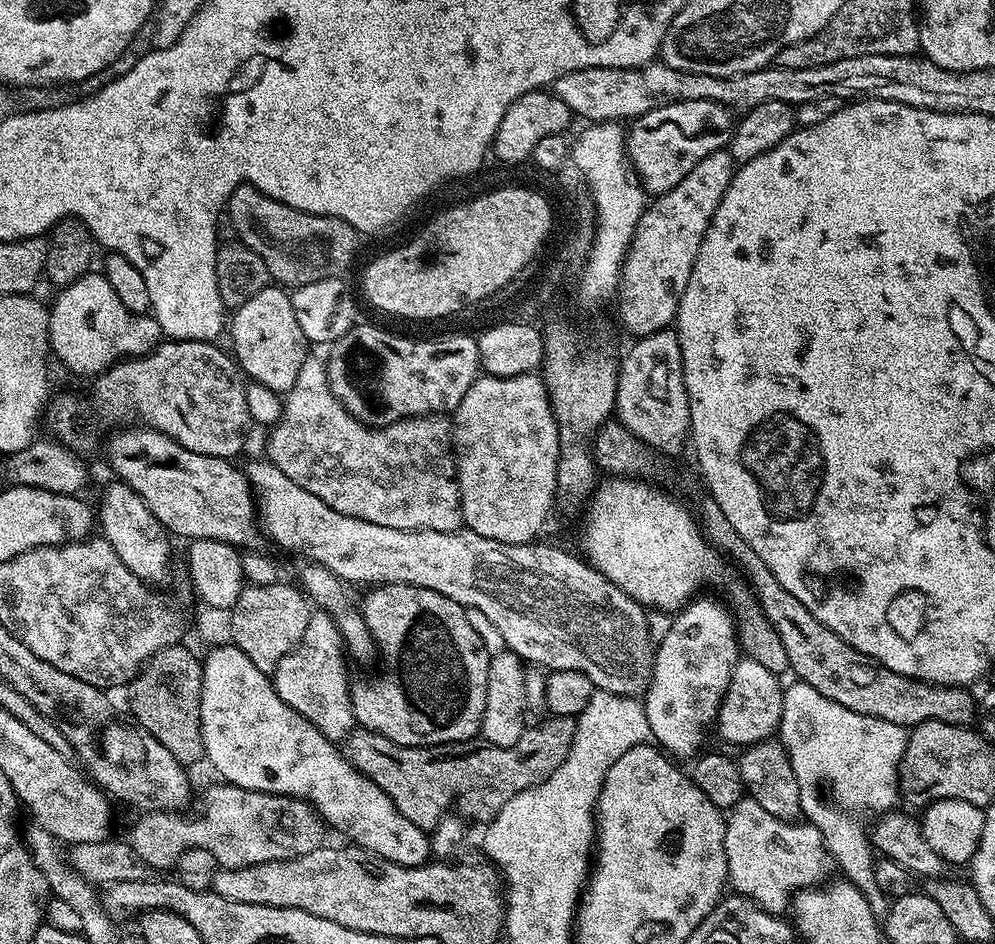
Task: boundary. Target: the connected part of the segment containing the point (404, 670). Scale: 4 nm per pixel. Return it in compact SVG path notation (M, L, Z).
M381 584L367 589L362 603L363 616L384 669L376 680L360 680L351 685L352 719L361 729L382 734L398 746L439 746L462 744L479 733L486 710L486 682L490 653L482 646L482 638L474 634L465 608L458 602L413 584Z

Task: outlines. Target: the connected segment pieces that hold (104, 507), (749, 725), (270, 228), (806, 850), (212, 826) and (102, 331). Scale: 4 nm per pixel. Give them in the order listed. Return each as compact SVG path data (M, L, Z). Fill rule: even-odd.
M115 482L104 492L98 504L98 532L110 546L114 546L114 554L126 562L126 566L134 575L152 586L160 586L168 576L168 563L172 560L172 548L168 545L170 533L150 514L150 506L130 490L123 482Z
M751 658L737 659L736 669L732 672L724 700L720 703L719 715L714 721L714 728L720 731L720 736L726 743L747 746L777 735L785 689L780 680L781 677L766 670L762 662Z
M249 184L238 186L234 194L230 194L226 220L232 223L233 230L240 235L237 236L239 243L254 250L254 254L266 262L269 277L288 290L318 282L322 278L343 277L356 256L356 247L361 240L350 222L294 210Z
M742 798L727 813L726 862L731 891L773 914L789 911L792 897L806 888L815 888L830 869L824 833L807 822L774 818L758 802Z
M223 782L215 783L204 792L197 820L180 816L184 814L176 810L137 815L130 843L145 869L175 869L177 858L191 848L214 854L220 868L241 868L298 858L325 843L326 825L307 800L299 800L297 796L279 796L277 792L255 792Z
M89 271L78 277L68 287L61 287L56 293L58 293L56 301L51 301L50 304L48 339L55 359L57 356L70 371L92 378L103 372L105 368L110 368L125 358L145 356L147 352L151 352L156 347L158 329L155 318L150 314L137 314L126 310L126 306L122 306L122 301L118 298L118 294L114 294L114 286L110 286L108 279L99 271Z

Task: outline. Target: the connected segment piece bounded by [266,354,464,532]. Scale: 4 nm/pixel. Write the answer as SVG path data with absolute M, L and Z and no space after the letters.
M315 354L305 356L302 370L294 386L283 397L280 419L271 425L267 459L272 461L290 482L298 482L302 490L310 490L338 514L372 522L374 526L390 526L390 530L438 530L458 532L464 528L460 501L460 483L456 473L456 450L452 443L452 422L447 415L410 416L393 424L373 426L354 418L334 398L326 378L326 363Z

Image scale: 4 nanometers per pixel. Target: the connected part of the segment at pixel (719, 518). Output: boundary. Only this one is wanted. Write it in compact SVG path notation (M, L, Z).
M704 498L700 512L698 508L698 523L717 553L740 567L760 613L768 619L786 650L791 675L796 675L793 677L799 683L814 686L818 694L830 698L830 702L838 702L838 706L846 706L846 710L854 710L870 718L882 718L882 722L894 722L909 730L931 720L968 726L977 719L978 704L974 696L972 700L967 687L911 680L894 670L882 668L869 656L854 650L854 646L834 634L834 630L822 626L822 622L818 622L818 618L814 618L814 614L810 614L810 610L806 610L806 606L802 606L802 602L798 602L798 598L794 598L794 594L790 594L790 590L786 590L782 582L770 574L770 566L766 566L766 562L762 562L762 558L758 558L746 542L742 542L734 526L730 526L726 514L722 514L718 502Z

